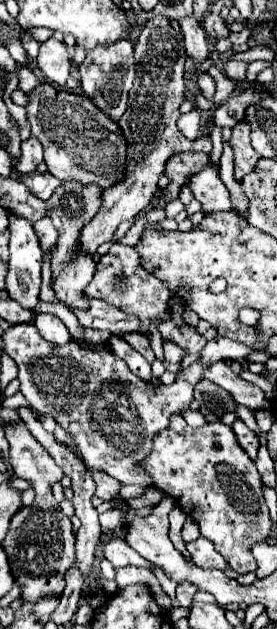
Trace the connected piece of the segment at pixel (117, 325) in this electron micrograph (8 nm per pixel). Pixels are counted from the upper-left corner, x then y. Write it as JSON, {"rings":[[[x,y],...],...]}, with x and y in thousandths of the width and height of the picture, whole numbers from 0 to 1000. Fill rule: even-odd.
{"rings":[[[321,477],[321,493],[271,493],[292,518],[343,521],[343,525],[386,525],[408,534],[451,534],[466,528],[502,528],[502,509],[487,502],[458,502],[430,490],[394,486],[372,477]]]}

